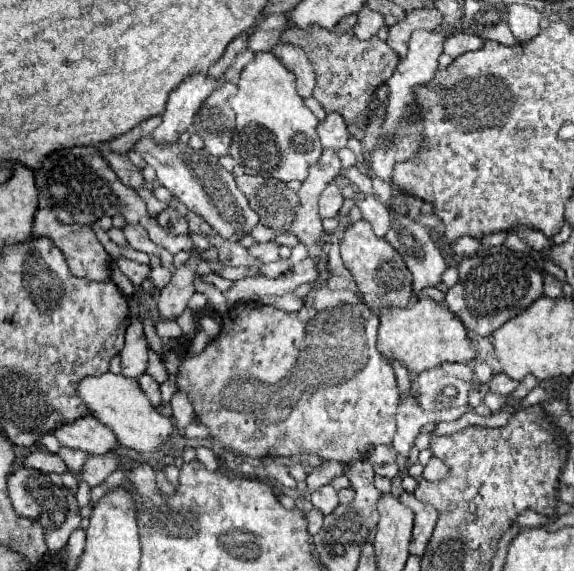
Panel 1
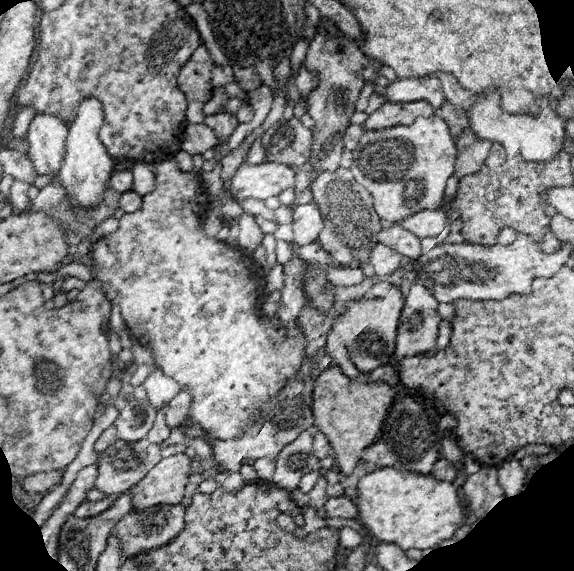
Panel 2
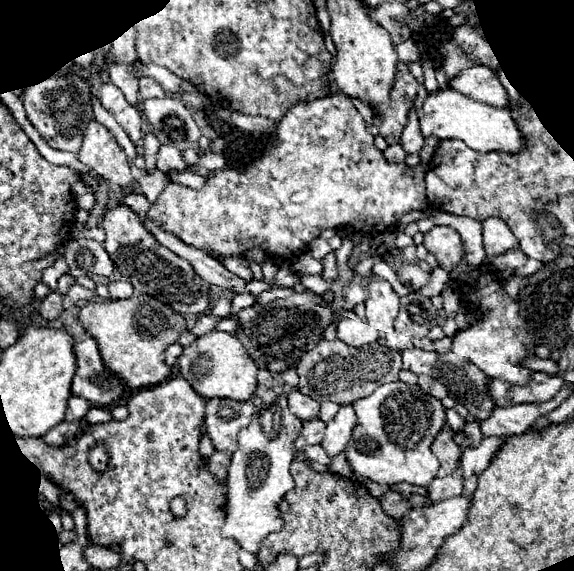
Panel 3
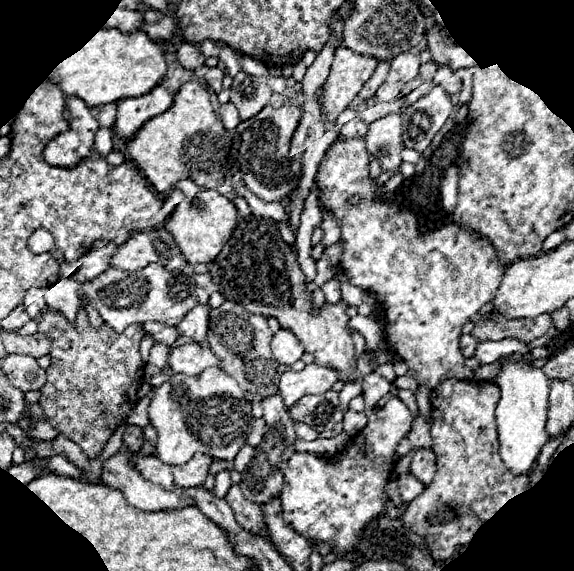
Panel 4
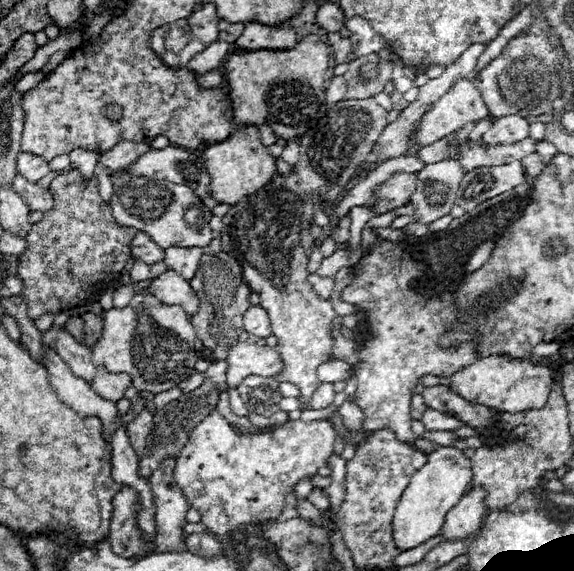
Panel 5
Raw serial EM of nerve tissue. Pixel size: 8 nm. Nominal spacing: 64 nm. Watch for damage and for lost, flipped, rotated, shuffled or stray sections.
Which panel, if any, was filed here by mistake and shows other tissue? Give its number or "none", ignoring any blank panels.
none

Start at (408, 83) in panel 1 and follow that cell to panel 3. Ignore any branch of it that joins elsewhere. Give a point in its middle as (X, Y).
(259, 474)

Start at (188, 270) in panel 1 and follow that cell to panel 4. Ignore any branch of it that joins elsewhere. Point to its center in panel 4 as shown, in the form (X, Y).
(313, 378)

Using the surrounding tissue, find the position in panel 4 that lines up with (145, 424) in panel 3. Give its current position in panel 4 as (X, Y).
(110, 182)

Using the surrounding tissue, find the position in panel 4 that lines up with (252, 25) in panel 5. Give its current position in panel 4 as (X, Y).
(123, 100)

